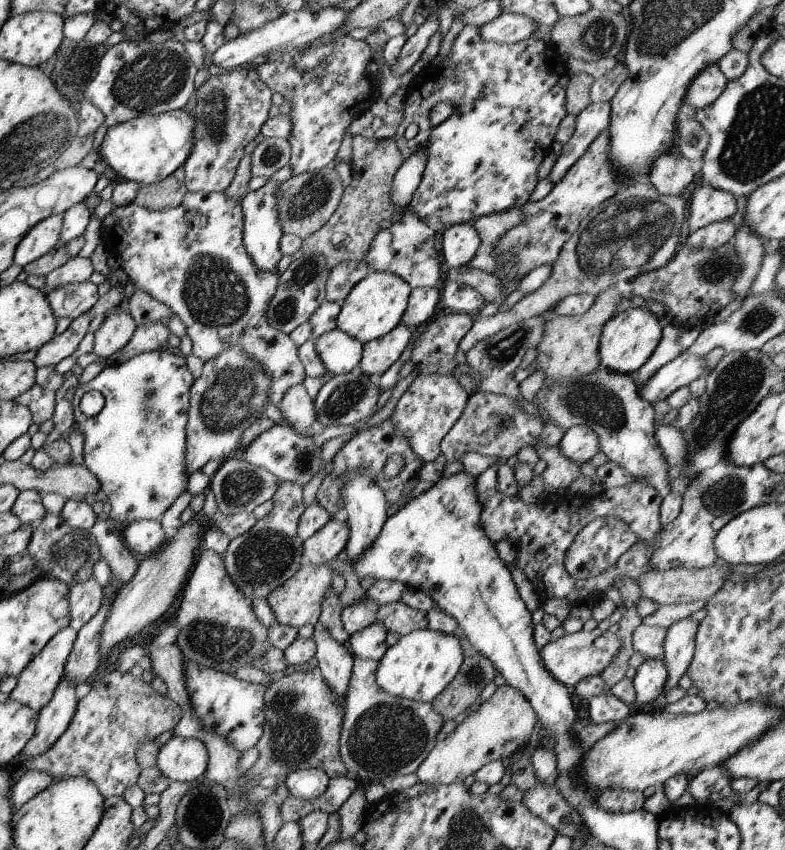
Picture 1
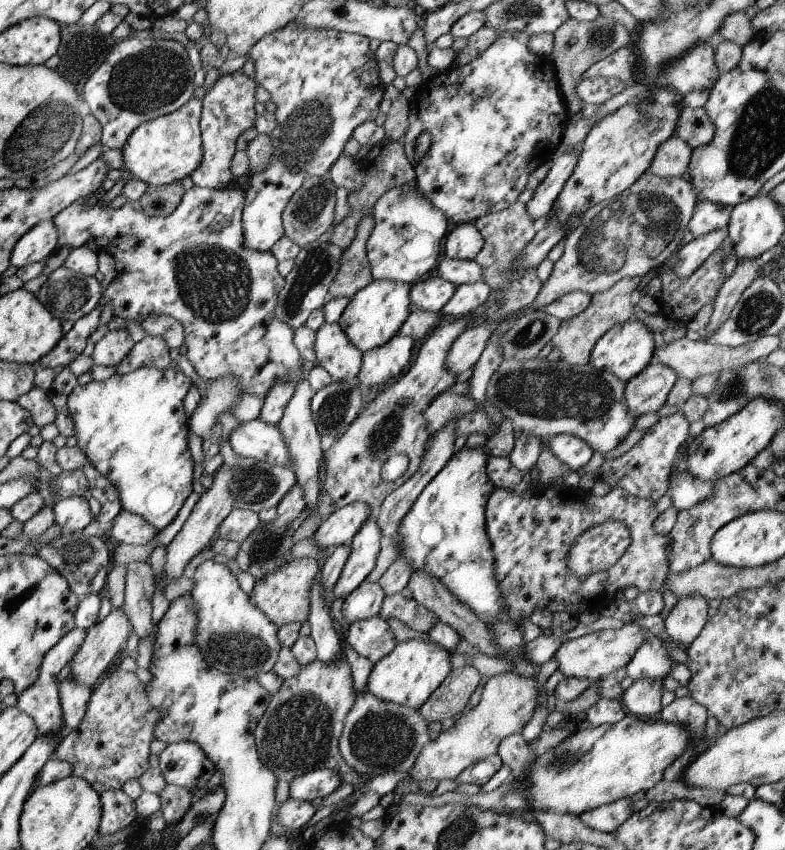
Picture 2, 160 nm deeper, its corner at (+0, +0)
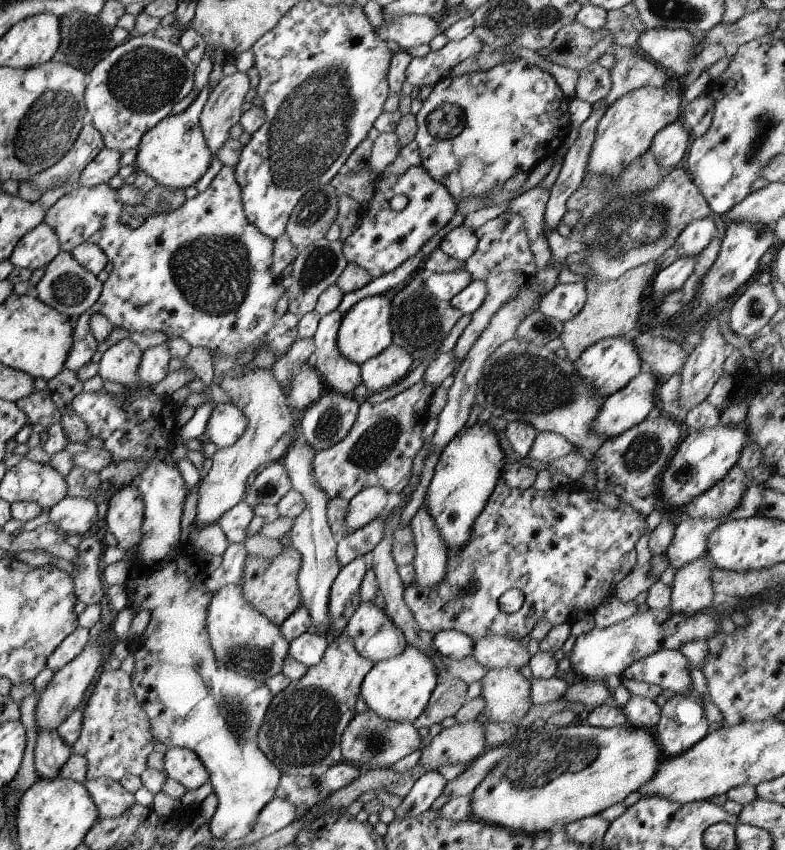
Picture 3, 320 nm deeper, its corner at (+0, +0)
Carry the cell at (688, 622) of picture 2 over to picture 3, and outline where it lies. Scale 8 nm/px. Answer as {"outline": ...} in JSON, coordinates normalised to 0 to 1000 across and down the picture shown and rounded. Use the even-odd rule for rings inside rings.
{"outline":[[[901,652],[866,666],[854,689],[854,720],[882,724],[907,711],[908,693],[903,666],[898,666]]]}

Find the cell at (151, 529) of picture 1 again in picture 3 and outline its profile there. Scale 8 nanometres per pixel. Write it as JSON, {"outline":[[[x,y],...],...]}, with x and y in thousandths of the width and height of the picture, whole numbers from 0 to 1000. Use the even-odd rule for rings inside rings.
{"outline":[[[167,569],[150,574],[136,585],[135,624],[144,628],[155,648],[171,646],[178,634],[182,592],[178,579]]]}

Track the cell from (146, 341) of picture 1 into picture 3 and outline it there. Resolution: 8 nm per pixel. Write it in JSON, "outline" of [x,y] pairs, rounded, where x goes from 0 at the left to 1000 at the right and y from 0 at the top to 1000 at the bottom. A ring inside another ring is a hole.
{"outline":[[[210,404],[186,411],[178,419],[176,447],[195,454],[213,442],[213,426],[219,419]]]}

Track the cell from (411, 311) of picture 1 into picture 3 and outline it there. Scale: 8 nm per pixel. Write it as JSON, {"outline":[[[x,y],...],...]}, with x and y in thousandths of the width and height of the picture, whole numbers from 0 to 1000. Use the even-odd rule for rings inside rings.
{"outline":[[[587,314],[572,321],[541,322],[539,339],[555,352],[572,354],[578,346],[587,344],[600,331],[599,322]]]}

